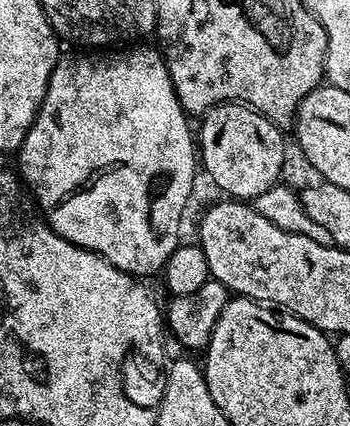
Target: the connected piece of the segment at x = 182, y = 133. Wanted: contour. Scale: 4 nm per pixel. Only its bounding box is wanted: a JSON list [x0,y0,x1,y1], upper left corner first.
[17,46,197,278]

